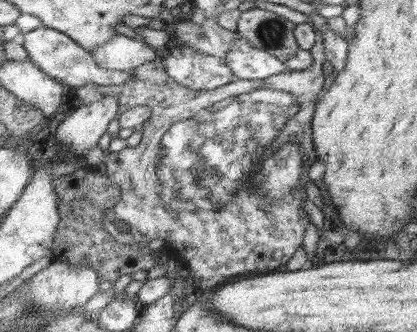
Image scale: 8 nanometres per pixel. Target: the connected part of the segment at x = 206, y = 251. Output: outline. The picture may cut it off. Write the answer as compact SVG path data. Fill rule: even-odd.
M316 29L316 45L311 49L314 56L315 64L311 68L304 71L288 70L284 73L273 75L263 80L236 80L222 87L218 87L212 91L195 91L184 84L178 83L170 76L165 68L164 54L158 55L156 60L152 60L144 65L138 66L134 70L134 77L124 83L122 86L102 86L98 84L86 84L76 89L77 98L82 100L84 104L102 101L110 95L117 95L121 106L121 113L129 111L140 105L148 105L152 109L152 118L143 124L142 141L135 148L120 150L118 153L111 153L105 157L102 169L116 184L122 187L121 200L106 211L106 219L104 228L118 242L124 245L151 243L154 240L161 240L170 250L166 257L172 261L176 257L180 257L179 265L189 267L192 273L192 286L201 289L212 289L216 285L226 283L232 277L240 277L240 275L252 276L257 274L266 274L276 272L286 267L287 263L294 257L294 254L302 248L304 243L304 233L308 225L310 225L310 215L304 209L304 197L306 197L306 189L304 188L305 179L311 182L324 177L326 169L324 164L319 163L315 153L315 144L313 143L311 128L313 118L317 110L317 104L322 99L322 95L326 95L326 45L324 45L324 37L322 31ZM118 221L123 221L129 225L129 231L120 231L118 229Z

